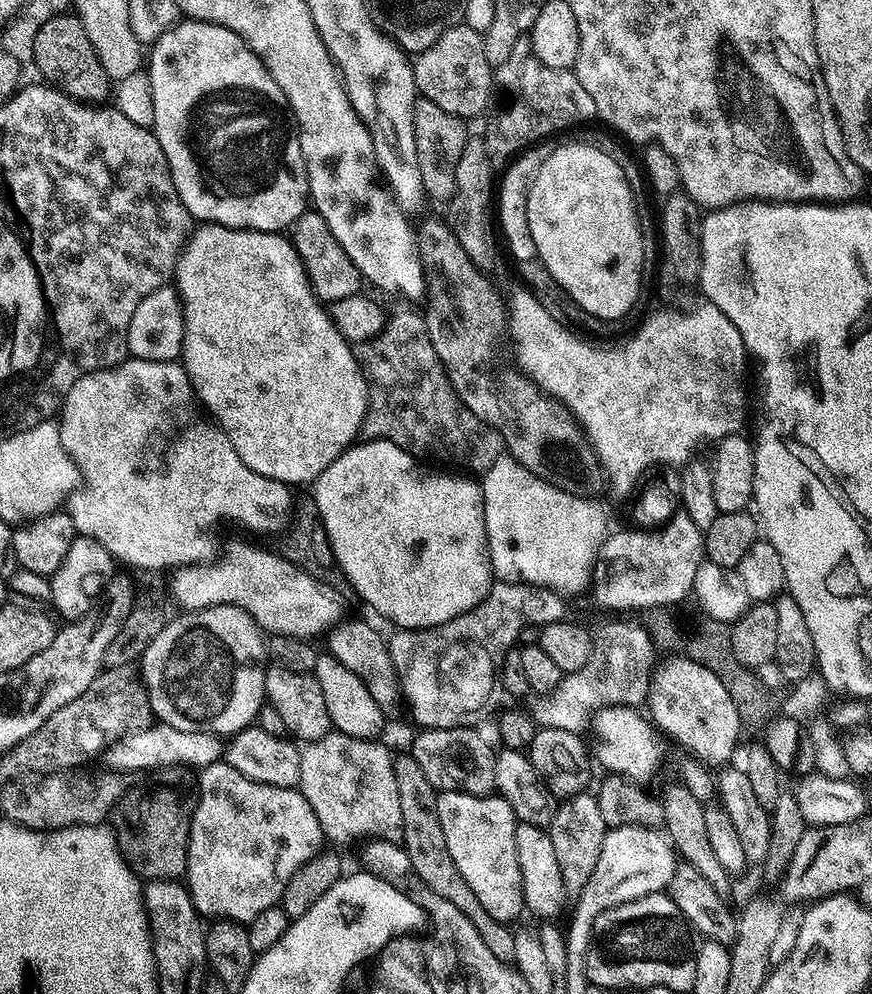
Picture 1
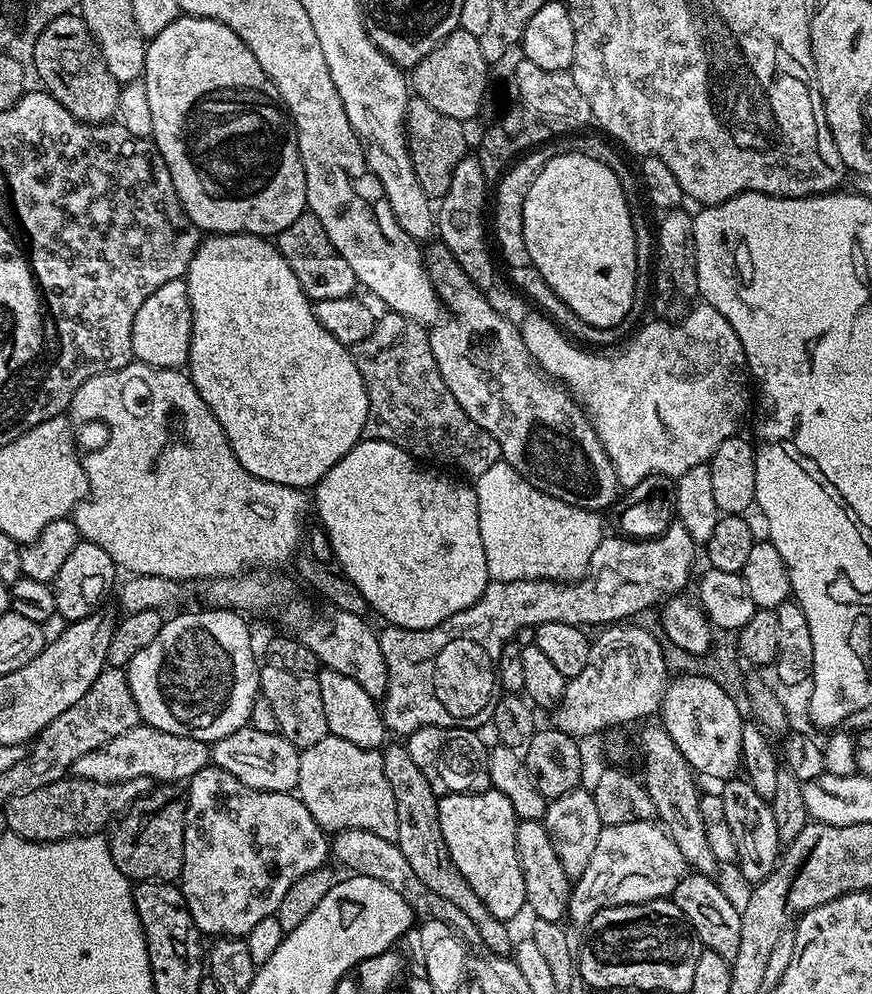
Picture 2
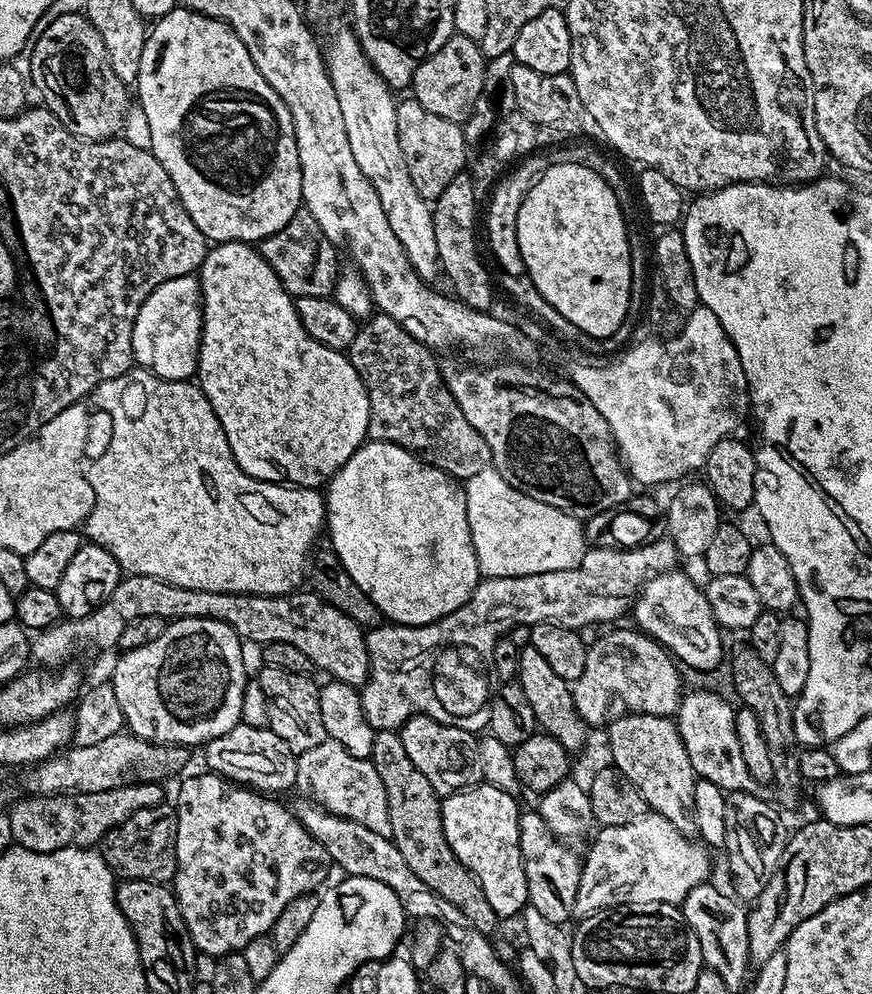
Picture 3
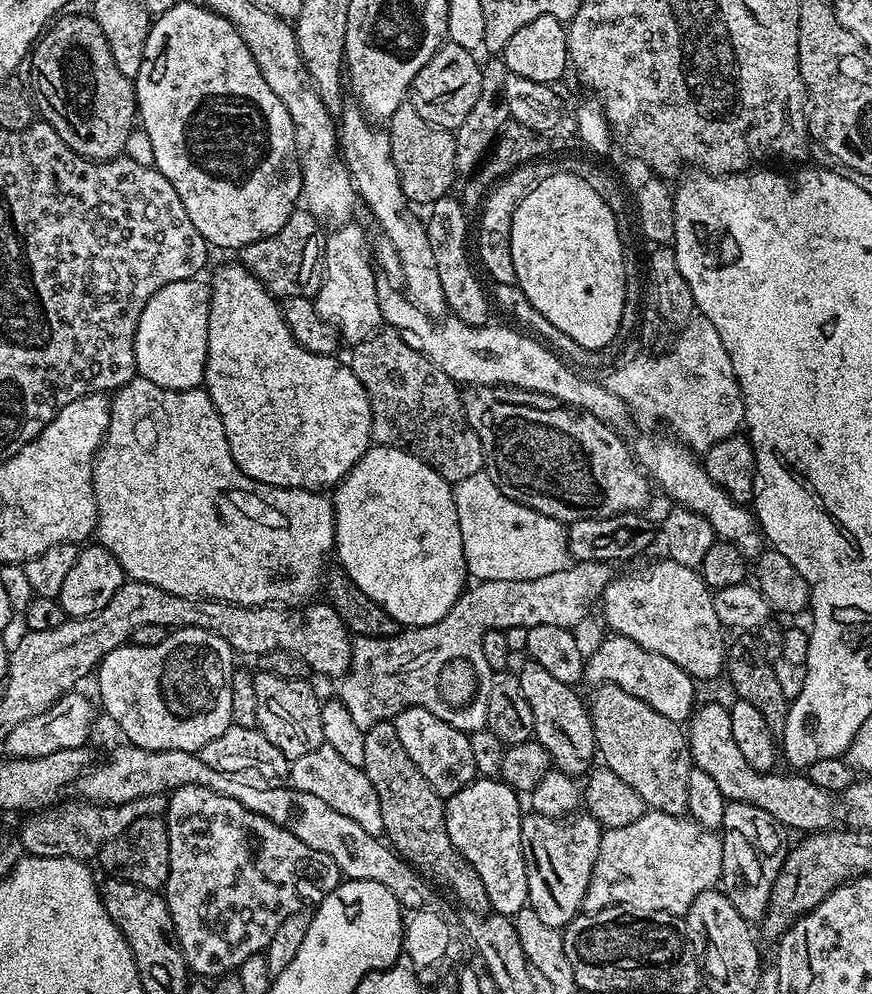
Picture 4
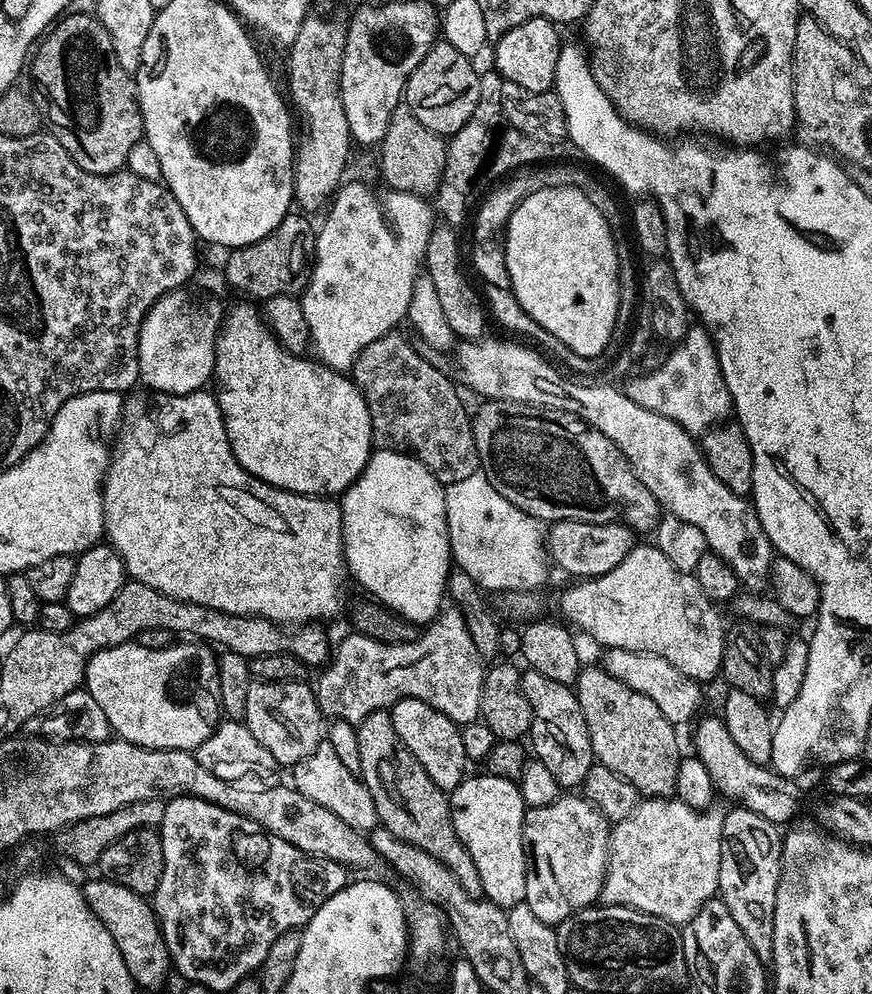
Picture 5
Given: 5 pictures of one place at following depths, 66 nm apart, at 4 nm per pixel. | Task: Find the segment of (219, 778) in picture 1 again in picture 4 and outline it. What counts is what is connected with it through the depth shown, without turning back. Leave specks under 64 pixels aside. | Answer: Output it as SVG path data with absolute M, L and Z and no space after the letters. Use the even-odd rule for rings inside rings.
M191 784L175 788L168 796L166 823L170 838L170 874L162 895L170 910L176 940L188 963L188 971L197 977L219 978L239 969L246 958L263 953L278 926L282 926L290 914L308 906L304 904L319 904L342 883L338 866L330 854L310 850L310 846L294 838L290 830L206 786Z

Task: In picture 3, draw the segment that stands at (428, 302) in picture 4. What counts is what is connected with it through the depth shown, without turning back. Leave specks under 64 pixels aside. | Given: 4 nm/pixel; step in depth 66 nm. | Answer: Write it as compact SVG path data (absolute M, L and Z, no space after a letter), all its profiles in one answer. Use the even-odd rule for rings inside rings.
M344 26L341 32L332 36L332 45L326 48L326 63L328 77L334 86L334 94L338 94L338 107L342 109L342 122L346 122L346 138L350 138L350 151L358 162L358 170L374 186L378 194L378 202L382 202L382 210L386 210L386 219L390 222L390 230L394 230L394 238L402 242L402 250L406 250L406 258L410 266L420 275L421 280L432 282L442 269L438 258L438 242L434 238L434 218L429 201L423 200L414 190L414 182L410 182L410 170L406 170L406 158L402 158L402 146L398 146L398 118L396 105L398 103L393 89L378 75L374 66L366 58L362 46L358 42L355 32L351 27Z

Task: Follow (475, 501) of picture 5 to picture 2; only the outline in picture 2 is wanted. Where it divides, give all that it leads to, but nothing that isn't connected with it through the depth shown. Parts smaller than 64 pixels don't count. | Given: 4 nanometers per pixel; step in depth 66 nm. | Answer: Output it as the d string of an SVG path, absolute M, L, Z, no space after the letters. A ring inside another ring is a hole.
M501 458L486 474L475 477L474 487L478 498L478 526L482 530L482 546L486 550L486 566L492 580L514 582L515 580L558 580L575 582L586 575L590 558L598 550L600 541L606 535L600 512L579 508L542 490L535 488L530 481L522 478Z

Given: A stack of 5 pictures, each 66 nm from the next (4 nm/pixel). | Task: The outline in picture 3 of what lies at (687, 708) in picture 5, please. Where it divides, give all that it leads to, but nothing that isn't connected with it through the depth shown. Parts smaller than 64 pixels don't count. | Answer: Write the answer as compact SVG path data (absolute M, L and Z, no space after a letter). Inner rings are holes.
M632 626L616 628L588 644L586 670L572 684L576 712L589 726L603 725L609 719L612 703L617 700L625 704L628 712L675 717L682 699L679 671L677 661L657 640Z

